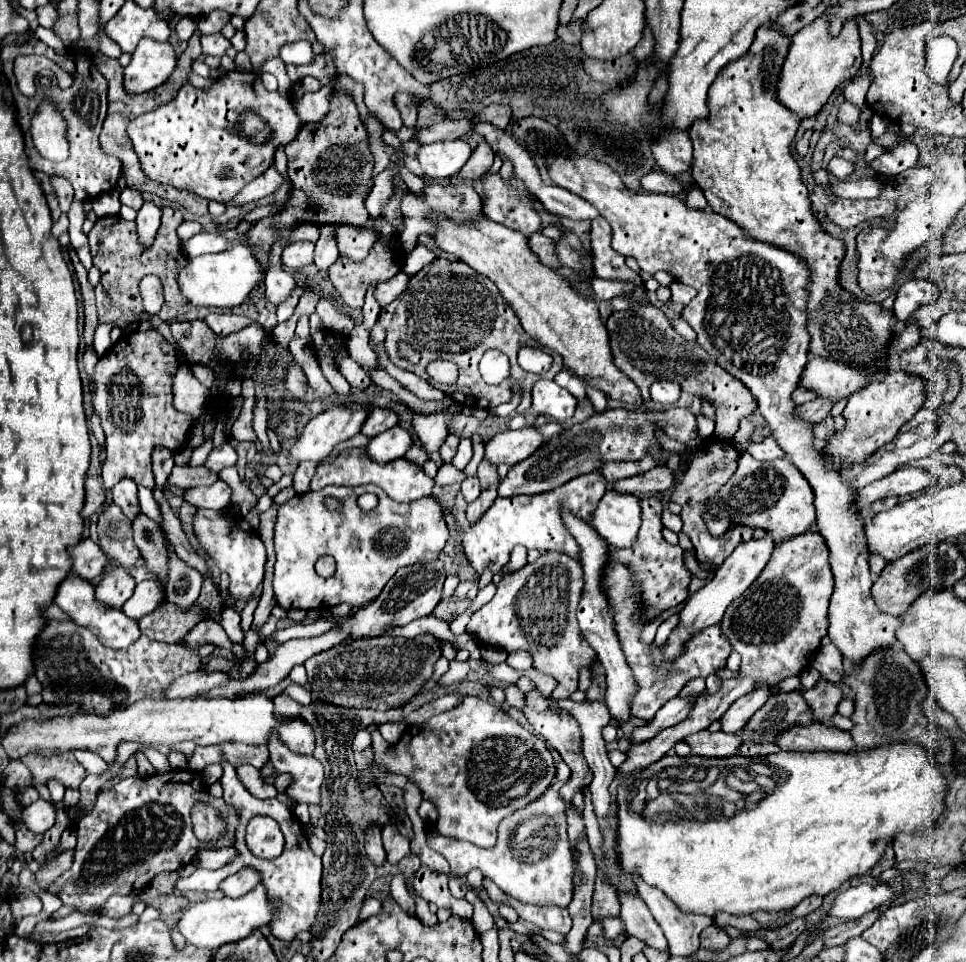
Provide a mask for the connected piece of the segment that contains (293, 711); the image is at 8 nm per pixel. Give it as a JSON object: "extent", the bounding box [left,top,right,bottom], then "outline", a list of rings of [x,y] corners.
{"extent":[273,692,301,718],"outline":[[[281,692],[273,698],[273,704],[275,704],[275,712],[273,714],[291,714],[291,716],[297,716],[301,718],[301,714],[297,714],[297,710],[301,710],[301,704],[295,702],[289,694]]]}

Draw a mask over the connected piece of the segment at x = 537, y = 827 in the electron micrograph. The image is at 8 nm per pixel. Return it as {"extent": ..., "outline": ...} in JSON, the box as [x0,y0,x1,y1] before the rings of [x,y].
{"extent":[427,784,575,908],"outline":[[[551,784],[549,790],[545,790],[545,794],[537,798],[537,802],[515,810],[513,814],[509,814],[509,818],[501,822],[501,826],[497,828],[497,844],[491,850],[445,836],[435,836],[433,840],[427,838],[427,844],[447,858],[451,866],[451,876],[461,878],[471,868],[477,868],[483,872],[485,878],[491,878],[505,894],[517,898],[519,902],[567,908],[573,898],[575,860],[567,836],[565,810],[565,800]]]}

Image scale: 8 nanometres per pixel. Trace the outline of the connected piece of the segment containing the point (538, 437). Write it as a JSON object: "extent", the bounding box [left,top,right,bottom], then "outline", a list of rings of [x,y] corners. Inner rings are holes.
{"extent":[485,426,547,466],"outline":[[[533,426],[523,430],[505,430],[485,446],[485,458],[493,464],[515,466],[517,462],[535,454],[547,440]]]}

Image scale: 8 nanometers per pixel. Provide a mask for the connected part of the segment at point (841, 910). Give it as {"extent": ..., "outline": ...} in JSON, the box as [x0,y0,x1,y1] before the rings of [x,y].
{"extent":[827,882,893,920],"outline":[[[881,882],[879,886],[871,886],[871,884],[849,886],[837,894],[837,898],[827,910],[827,916],[847,918],[847,920],[861,918],[865,912],[871,912],[873,908],[891,900],[891,894],[893,892],[885,882]]]}

